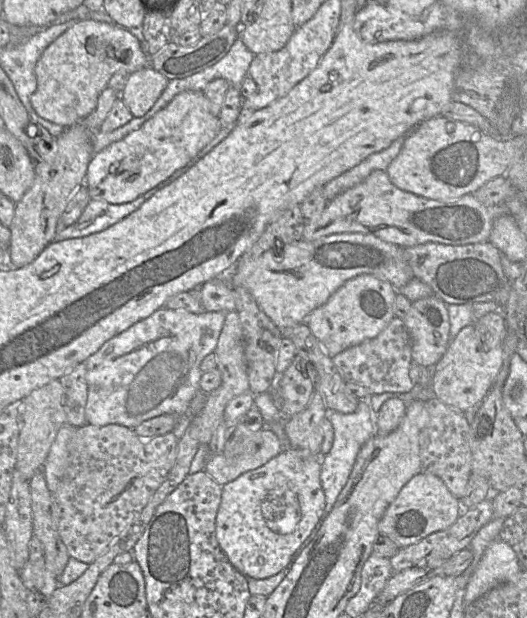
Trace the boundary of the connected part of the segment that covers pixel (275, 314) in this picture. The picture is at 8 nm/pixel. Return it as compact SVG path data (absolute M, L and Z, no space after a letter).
M361 233L333 234L311 242L301 239L280 250L266 251L255 260L239 258L236 265L221 277L225 277L231 287L246 288L271 321L279 329L285 329L304 322L312 310L323 305L346 281L363 274L386 281L397 291L414 278L404 259L403 247L385 242L372 234Z

